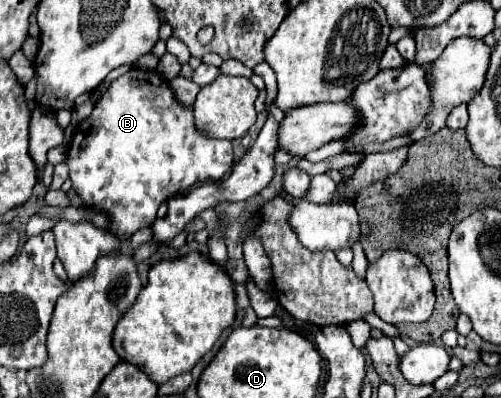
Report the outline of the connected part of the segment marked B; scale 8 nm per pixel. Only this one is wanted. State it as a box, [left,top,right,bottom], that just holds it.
[69,69,233,237]

